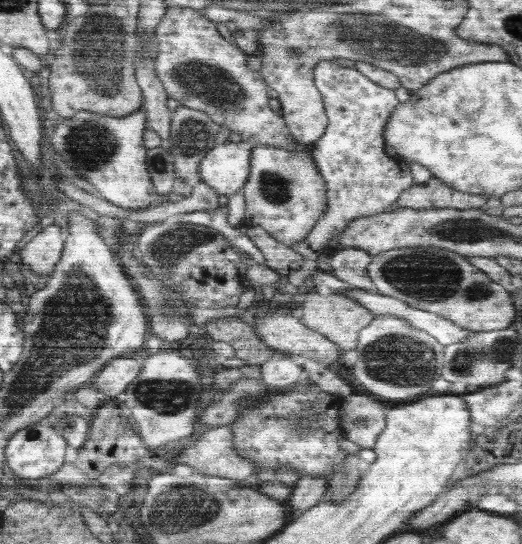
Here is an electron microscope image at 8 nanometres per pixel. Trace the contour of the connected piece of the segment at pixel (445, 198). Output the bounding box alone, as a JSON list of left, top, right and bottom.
[397,176,485,209]

